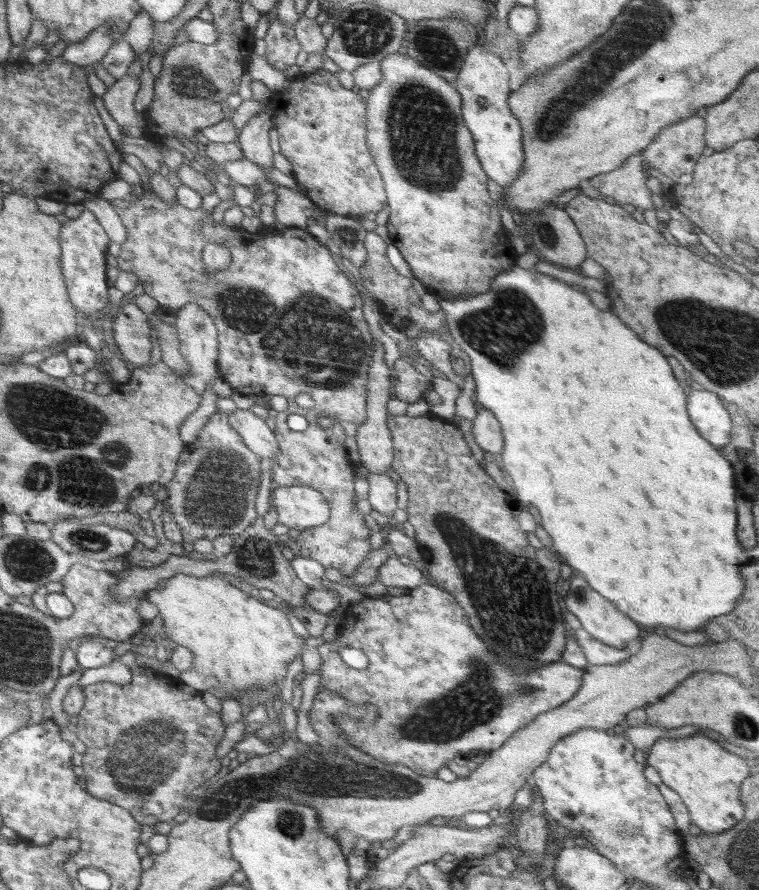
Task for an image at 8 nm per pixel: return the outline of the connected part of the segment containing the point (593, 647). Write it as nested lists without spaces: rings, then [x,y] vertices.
[[[576,629],[570,635],[582,647],[587,662],[592,665],[618,664],[624,662],[633,653],[633,647],[616,648],[608,646],[590,636],[584,629]]]

